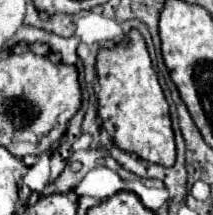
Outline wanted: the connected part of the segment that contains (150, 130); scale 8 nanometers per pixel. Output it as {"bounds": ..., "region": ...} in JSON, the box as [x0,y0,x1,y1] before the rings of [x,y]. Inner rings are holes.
{"bounds":[97,28,175,166],"region":[[[133,28],[117,46],[101,48],[97,54],[97,74],[101,84],[97,94],[97,110],[103,118],[101,126],[109,132],[111,140],[125,152],[131,152],[143,160],[163,166],[175,164],[175,134],[171,128],[169,104],[153,70],[141,32]]]}

